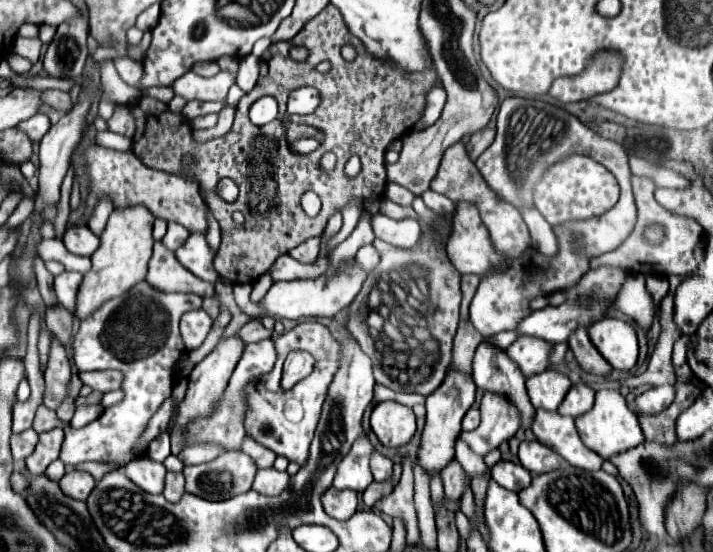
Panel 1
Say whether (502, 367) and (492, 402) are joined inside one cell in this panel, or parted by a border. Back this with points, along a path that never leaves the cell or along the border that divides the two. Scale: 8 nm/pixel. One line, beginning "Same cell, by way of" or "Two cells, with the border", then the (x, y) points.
Two cells, with the border (486, 392), (501, 393), (503, 396), (508, 396), (508, 399), (512, 400), (513, 404), (516, 404), (516, 407), (520, 410), (521, 426)

